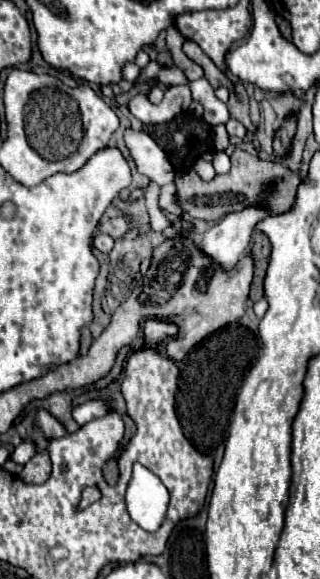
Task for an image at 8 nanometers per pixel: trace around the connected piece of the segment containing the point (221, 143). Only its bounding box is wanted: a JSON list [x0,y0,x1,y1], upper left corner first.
[213,125,229,151]

